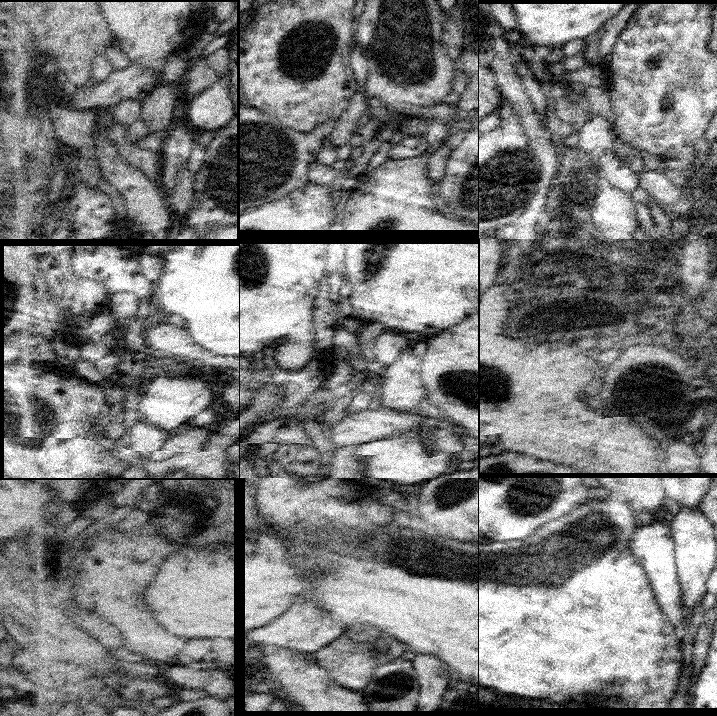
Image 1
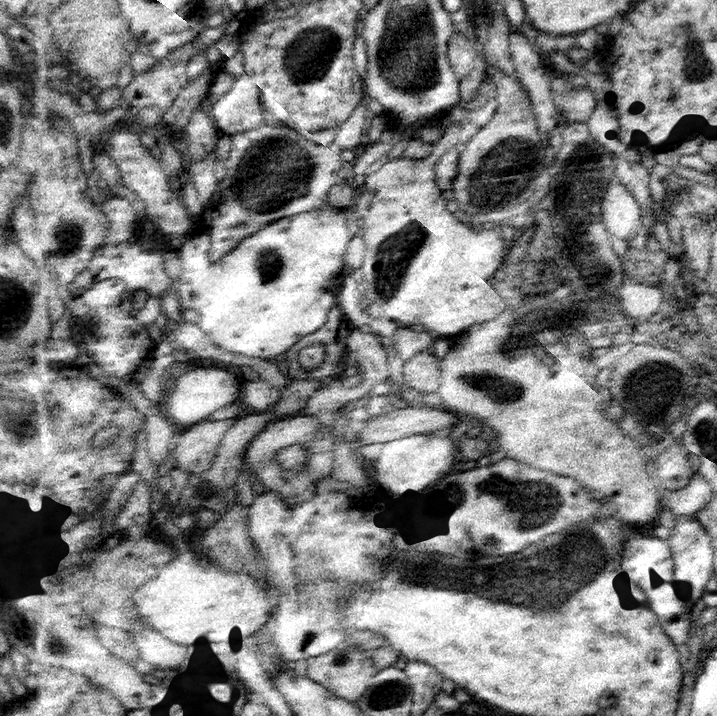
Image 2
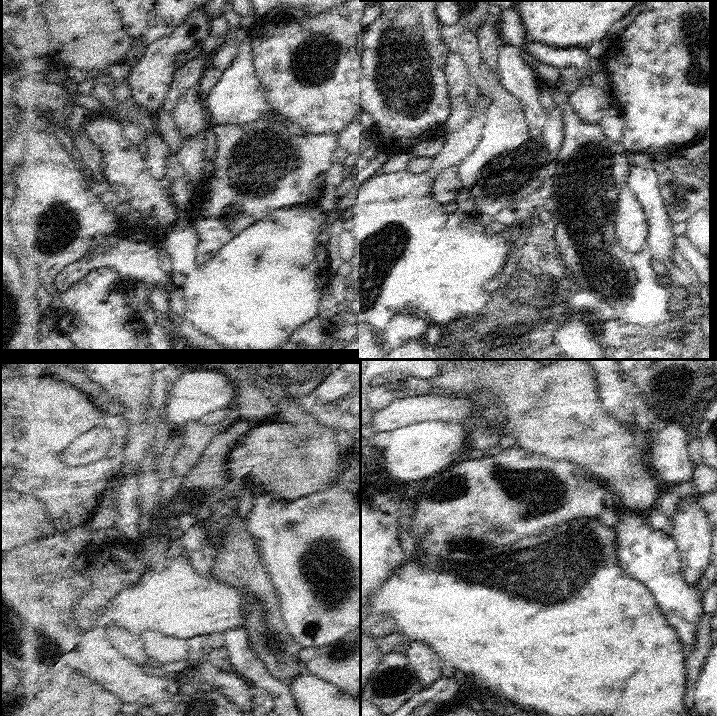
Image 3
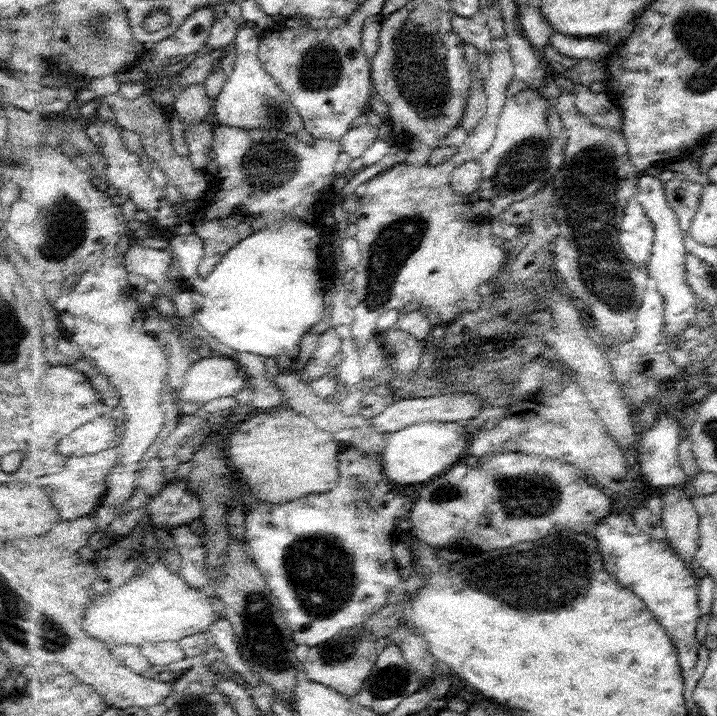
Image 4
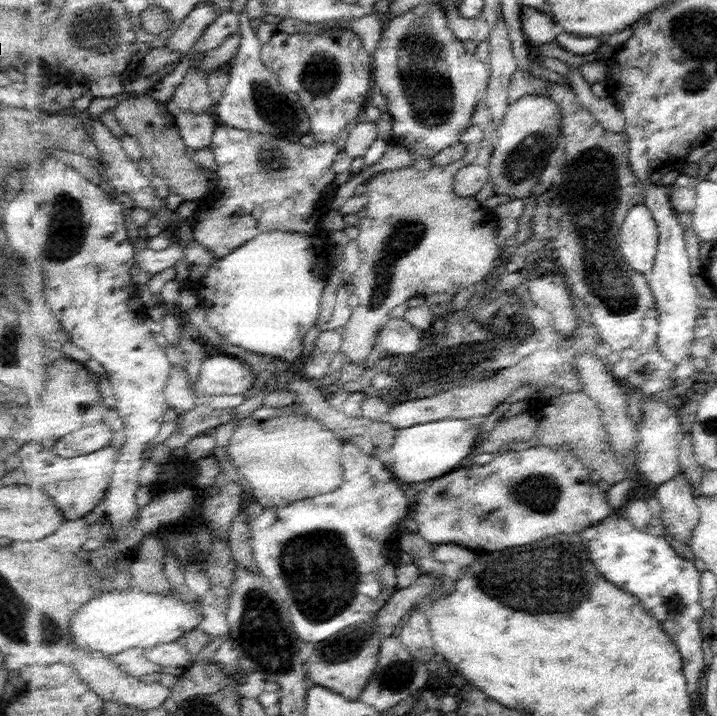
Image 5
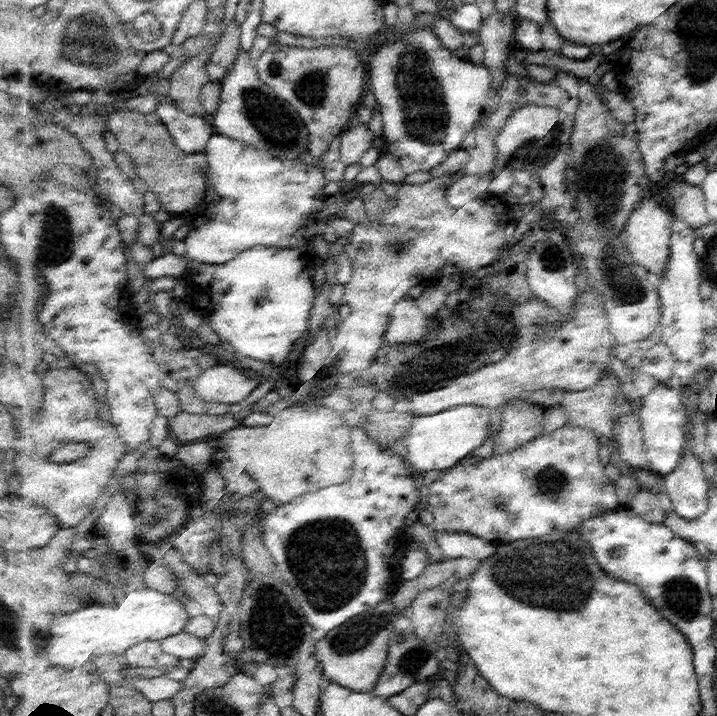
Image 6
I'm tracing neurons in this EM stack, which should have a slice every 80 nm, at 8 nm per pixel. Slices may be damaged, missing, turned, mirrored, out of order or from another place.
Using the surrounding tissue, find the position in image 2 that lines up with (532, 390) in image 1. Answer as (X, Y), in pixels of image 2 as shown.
(550, 400)

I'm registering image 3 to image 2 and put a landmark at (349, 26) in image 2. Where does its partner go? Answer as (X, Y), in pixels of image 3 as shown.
(353, 29)

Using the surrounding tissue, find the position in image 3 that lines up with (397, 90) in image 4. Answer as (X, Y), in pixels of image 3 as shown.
(383, 99)

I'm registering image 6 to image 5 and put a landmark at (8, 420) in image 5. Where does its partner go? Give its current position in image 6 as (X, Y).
(0, 429)

